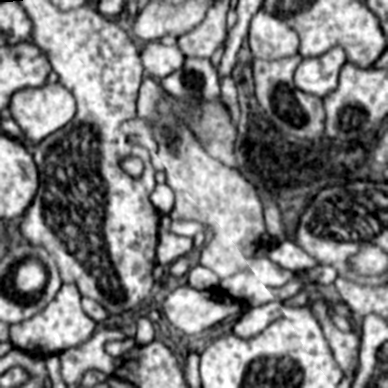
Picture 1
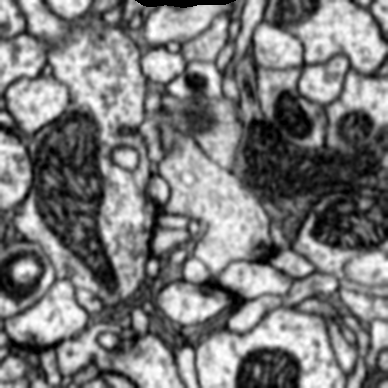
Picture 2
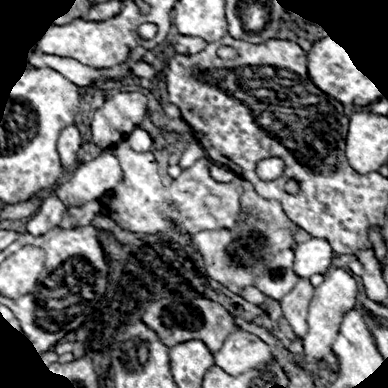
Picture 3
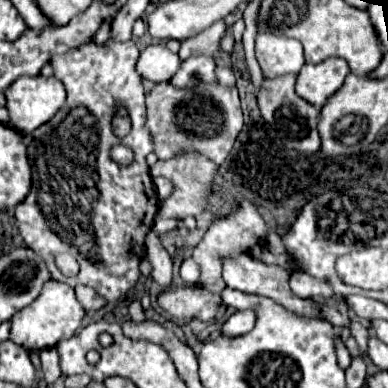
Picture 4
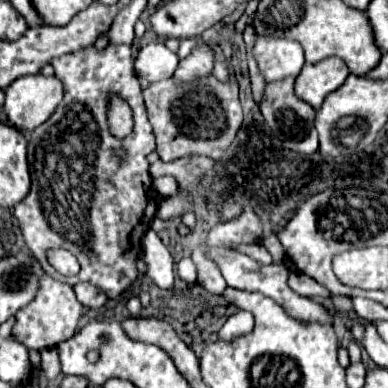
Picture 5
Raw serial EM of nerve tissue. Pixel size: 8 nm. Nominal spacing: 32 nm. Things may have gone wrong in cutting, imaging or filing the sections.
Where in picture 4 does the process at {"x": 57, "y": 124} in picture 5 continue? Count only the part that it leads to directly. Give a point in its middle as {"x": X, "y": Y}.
{"x": 81, "y": 202}

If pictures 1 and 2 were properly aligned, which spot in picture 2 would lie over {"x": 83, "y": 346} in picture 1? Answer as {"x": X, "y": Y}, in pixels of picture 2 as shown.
{"x": 78, "y": 339}

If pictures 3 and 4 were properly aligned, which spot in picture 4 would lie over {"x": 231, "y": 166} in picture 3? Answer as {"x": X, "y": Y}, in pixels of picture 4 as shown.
{"x": 148, "y": 186}

